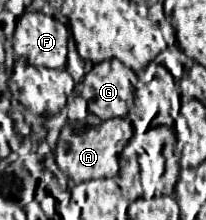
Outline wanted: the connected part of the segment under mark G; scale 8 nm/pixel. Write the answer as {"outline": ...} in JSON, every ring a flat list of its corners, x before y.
{"outline":[[117,59,95,65,79,85,89,111,99,119,125,117,133,105,133,71]]}

